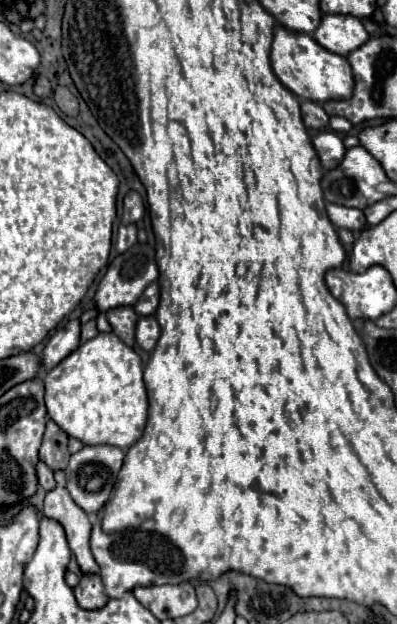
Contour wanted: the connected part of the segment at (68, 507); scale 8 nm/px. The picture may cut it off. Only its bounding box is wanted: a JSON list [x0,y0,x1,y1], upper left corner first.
[43,471,99,573]

